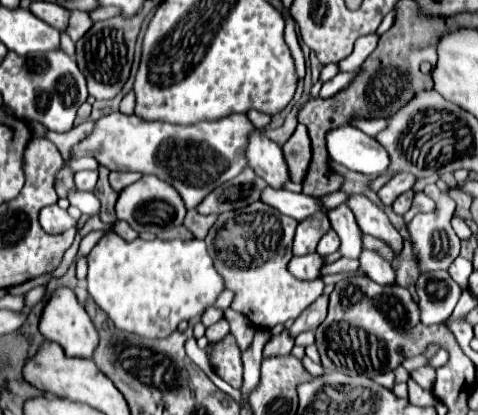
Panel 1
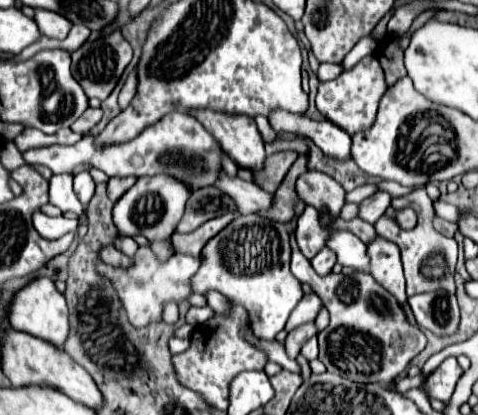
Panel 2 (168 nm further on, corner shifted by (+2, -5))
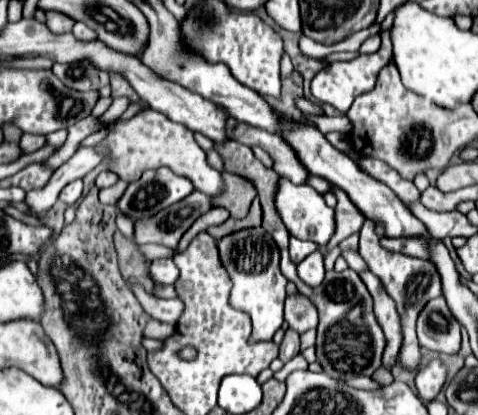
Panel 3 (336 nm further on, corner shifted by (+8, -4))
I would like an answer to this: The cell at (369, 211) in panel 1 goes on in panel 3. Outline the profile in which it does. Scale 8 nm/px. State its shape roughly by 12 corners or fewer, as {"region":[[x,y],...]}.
{"region":[[360,279],[372,295],[376,321],[386,337],[382,365],[392,369],[400,349],[400,317],[380,279]]}

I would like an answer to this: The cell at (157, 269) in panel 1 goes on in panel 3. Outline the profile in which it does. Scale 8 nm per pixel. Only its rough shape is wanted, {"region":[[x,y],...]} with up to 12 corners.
{"region":[[154,259],[150,277],[160,285],[178,279],[178,267],[172,259]]}

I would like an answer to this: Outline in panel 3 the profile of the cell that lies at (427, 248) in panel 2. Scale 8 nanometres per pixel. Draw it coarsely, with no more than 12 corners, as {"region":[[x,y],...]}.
{"region":[[374,225],[360,229],[360,255],[396,303],[398,363],[418,371],[416,319],[440,293],[426,259],[388,253]]}

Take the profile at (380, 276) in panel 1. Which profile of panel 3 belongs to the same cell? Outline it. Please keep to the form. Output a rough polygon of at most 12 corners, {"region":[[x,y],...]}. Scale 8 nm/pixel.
{"region":[[278,179],[274,207],[296,239],[324,247],[334,209],[310,185]]}

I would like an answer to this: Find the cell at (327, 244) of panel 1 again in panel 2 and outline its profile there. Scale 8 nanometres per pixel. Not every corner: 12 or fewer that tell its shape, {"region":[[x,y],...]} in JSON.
{"region":[[328,246],[312,258],[312,268],[320,276],[336,264],[336,254]]}

